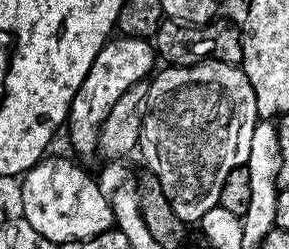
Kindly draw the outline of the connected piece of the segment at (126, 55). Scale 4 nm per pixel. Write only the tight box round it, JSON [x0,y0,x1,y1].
[67,36,155,153]

